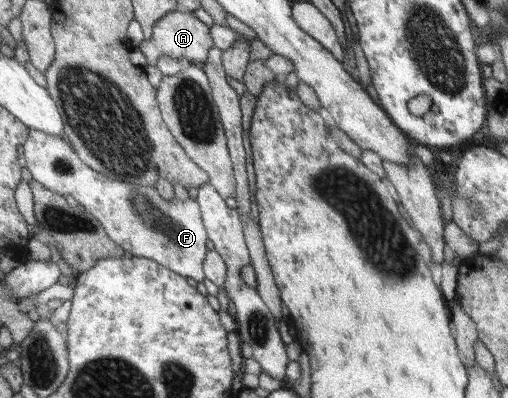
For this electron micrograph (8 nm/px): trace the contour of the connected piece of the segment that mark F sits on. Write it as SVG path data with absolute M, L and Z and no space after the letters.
M30 130L29 140L24 146L24 157L26 168L39 183L42 183L51 191L56 191L59 195L71 195L80 205L101 220L103 227L108 232L108 236L121 247L127 254L135 257L145 257L152 259L171 271L179 275L191 277L197 283L205 281L206 275L203 273L203 261L207 257L207 243L209 236L207 227L200 208L200 203L194 197L194 193L187 201L172 199L167 201L158 192L156 187L133 187L130 183L123 183L121 180L109 179L94 169L91 169L84 160L76 153L72 145L62 139L39 130Z

